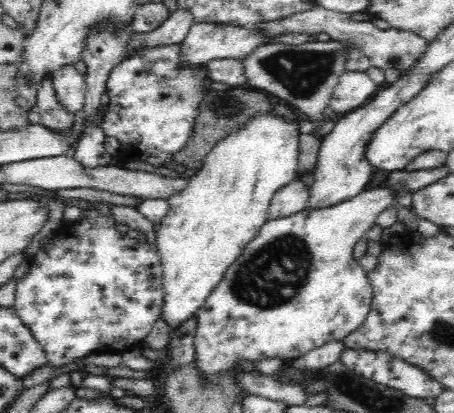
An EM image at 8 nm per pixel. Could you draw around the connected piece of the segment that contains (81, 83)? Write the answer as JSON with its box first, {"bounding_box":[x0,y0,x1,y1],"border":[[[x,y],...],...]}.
{"bounding_box":[51,64,86,113],"border":[[[64,64],[51,73],[54,90],[59,103],[68,112],[78,113],[84,106],[86,83],[84,75],[80,74],[73,64]]]}

